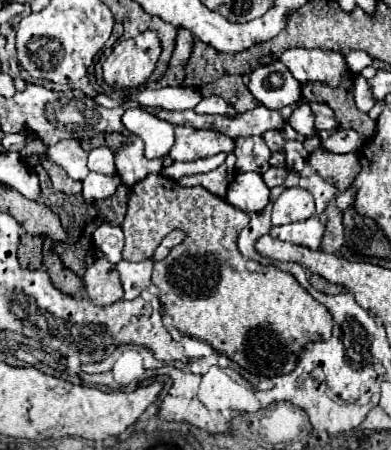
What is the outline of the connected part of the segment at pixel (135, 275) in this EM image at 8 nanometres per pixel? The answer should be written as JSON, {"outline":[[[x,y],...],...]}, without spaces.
{"outline":[[[122,259],[116,263],[116,271],[120,273],[120,281],[124,287],[124,299],[134,299],[140,295],[150,285],[150,275],[152,275],[152,259],[144,261],[126,261]]]}

